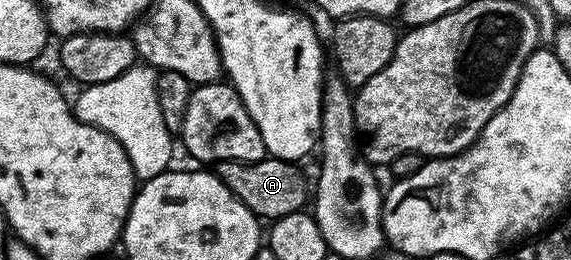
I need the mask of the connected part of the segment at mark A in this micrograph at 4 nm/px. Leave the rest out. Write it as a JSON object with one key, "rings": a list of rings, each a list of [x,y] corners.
{"rings":[[[268,155],[261,158],[260,161],[220,161],[217,165],[217,172],[221,183],[225,183],[225,187],[229,187],[229,191],[233,191],[233,195],[237,195],[237,199],[241,199],[241,203],[245,203],[245,207],[249,207],[249,211],[253,211],[260,219],[272,222],[276,221],[278,217],[300,212],[306,206],[303,205],[306,201],[308,204],[309,177],[307,181],[306,175],[299,168],[298,164]]]}

